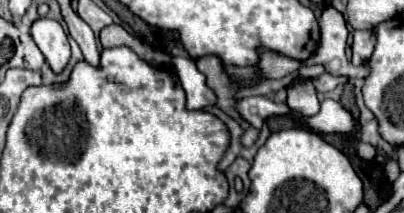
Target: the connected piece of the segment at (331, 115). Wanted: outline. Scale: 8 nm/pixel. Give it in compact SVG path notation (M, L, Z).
M324 99L320 111L306 121L306 125L316 133L342 133L350 135L354 131L354 117L340 101Z

